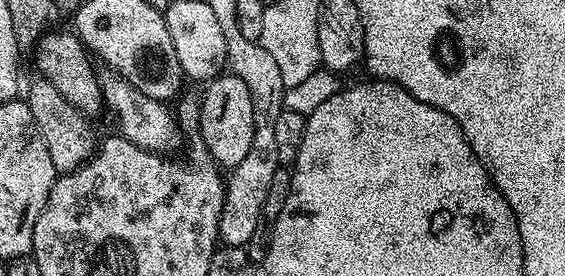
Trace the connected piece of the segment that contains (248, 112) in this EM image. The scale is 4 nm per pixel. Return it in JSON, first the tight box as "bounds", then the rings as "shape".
{"bounds":[198,74,254,169],"shape":[[[221,74],[207,81],[205,88],[208,89],[204,97],[198,100],[198,129],[204,139],[204,148],[221,169],[234,169],[242,158],[246,158],[250,142],[254,140],[254,108],[250,102],[250,90],[246,90],[242,78],[231,74]]]}

